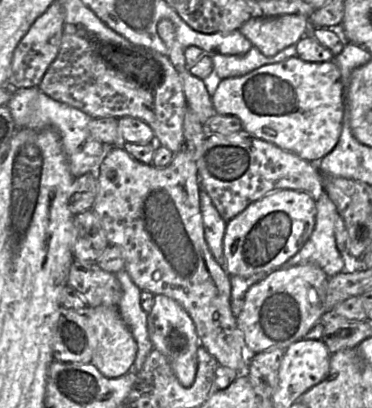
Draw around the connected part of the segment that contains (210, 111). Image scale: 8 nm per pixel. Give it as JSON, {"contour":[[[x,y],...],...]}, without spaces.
{"contour":[[[189,69],[180,73],[185,99],[188,109],[191,110],[199,121],[205,125],[215,114],[211,95],[204,85],[204,80],[195,77]]]}

